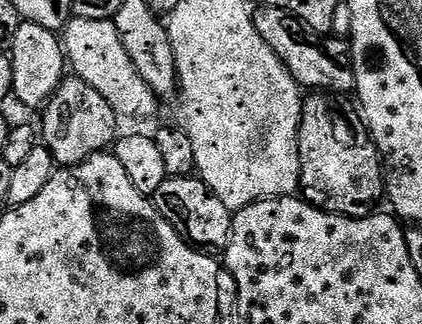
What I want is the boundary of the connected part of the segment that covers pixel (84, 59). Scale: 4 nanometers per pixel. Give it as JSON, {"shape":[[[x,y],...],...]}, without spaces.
{"shape":[[[71,19],[64,29],[64,47],[65,59],[73,75],[88,82],[92,90],[100,90],[108,106],[112,106],[112,110],[118,113],[119,117],[153,114],[154,104],[156,105],[154,91],[132,66],[128,50],[124,50],[124,42],[120,42],[120,34],[116,34],[113,20]]]}

